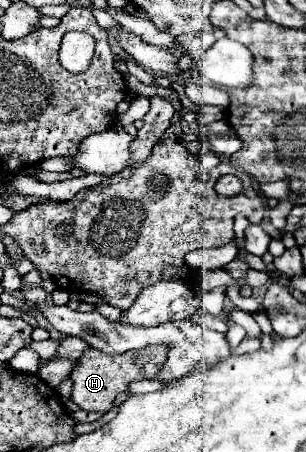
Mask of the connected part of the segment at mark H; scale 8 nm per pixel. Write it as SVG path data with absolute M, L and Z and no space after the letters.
M153 344L135 352L123 352L115 356L107 356L99 352L97 348L87 348L87 356L79 360L79 364L71 372L71 382L73 382L73 392L71 400L87 410L87 412L109 412L113 408L113 402L119 394L129 392L129 384L143 380L143 378L155 378L159 376L163 364L167 362L167 344Z

